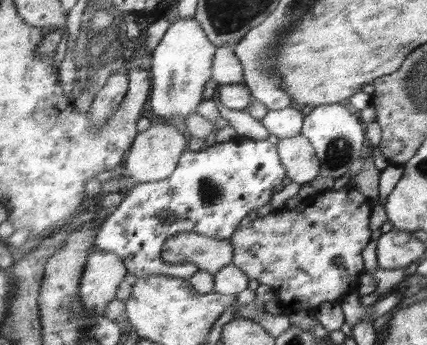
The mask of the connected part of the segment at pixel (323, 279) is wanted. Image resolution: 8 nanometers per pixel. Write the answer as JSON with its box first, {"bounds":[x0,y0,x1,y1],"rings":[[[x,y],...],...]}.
{"bounds":[231,185,372,314],"rings":[[[350,185],[337,191],[323,191],[310,202],[303,200],[292,211],[280,209],[271,212],[234,231],[231,237],[232,264],[244,271],[251,280],[256,279],[262,285],[269,285],[283,314],[298,311],[314,313],[320,304],[340,300],[342,296],[356,292],[359,288],[358,273],[364,271],[360,253],[370,243],[372,235],[370,213],[372,209],[366,207],[366,194]]]}

